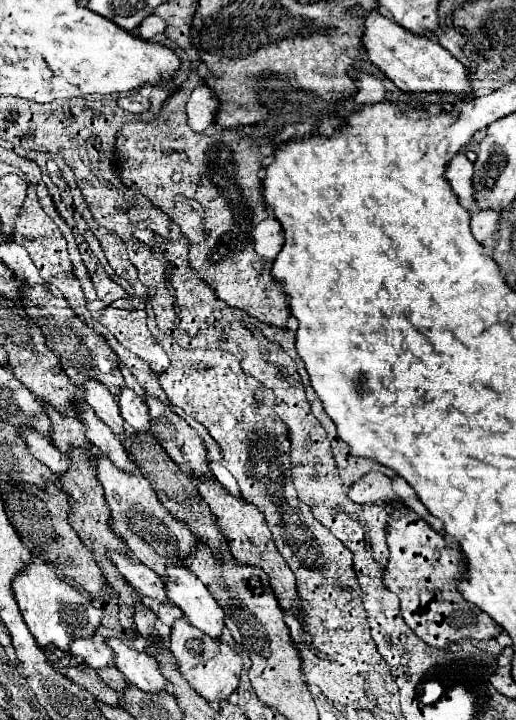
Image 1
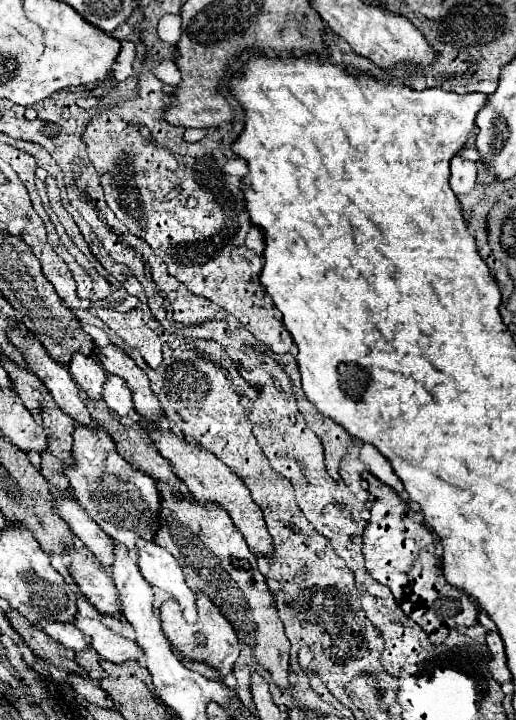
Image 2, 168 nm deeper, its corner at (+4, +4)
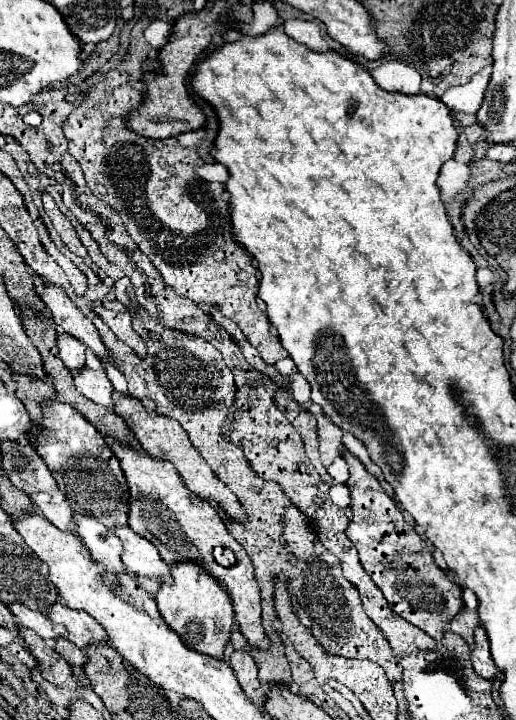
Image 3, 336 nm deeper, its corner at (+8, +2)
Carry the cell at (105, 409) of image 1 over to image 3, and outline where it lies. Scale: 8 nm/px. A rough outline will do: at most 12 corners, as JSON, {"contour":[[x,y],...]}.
{"contour":[[57,337],[59,357],[71,375],[85,367],[85,345],[69,337]]}

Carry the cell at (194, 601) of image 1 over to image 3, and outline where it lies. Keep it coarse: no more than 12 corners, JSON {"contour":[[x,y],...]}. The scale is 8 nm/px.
{"contour":[[115,527],[127,571],[159,583],[169,565],[151,541],[129,527]]}

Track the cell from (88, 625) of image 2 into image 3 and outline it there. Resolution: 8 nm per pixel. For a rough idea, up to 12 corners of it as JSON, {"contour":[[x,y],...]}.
{"contour":[[63,603],[51,605],[47,617],[65,625],[67,639],[79,649],[107,643],[109,635],[85,611]]}

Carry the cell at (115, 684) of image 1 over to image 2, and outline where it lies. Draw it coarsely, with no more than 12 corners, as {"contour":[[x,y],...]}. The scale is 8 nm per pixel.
{"contour":[[91,647],[75,653],[75,661],[91,679],[105,675]]}

